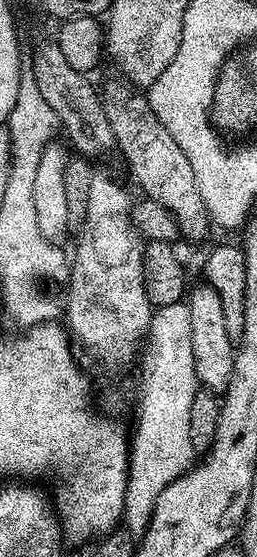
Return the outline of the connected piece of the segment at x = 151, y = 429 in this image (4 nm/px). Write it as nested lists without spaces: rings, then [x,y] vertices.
[[[181,301],[176,304],[168,304],[159,306],[152,315],[150,325],[150,338],[148,341],[148,347],[154,350],[152,355],[152,361],[150,363],[150,369],[145,373],[142,379],[142,385],[140,387],[140,399],[138,401],[138,414],[134,417],[134,433],[129,434],[130,438],[130,478],[126,484],[126,511],[124,514],[124,525],[129,532],[135,535],[142,535],[146,532],[146,527],[150,523],[150,518],[154,516],[154,504],[156,499],[160,495],[160,491],[164,491],[164,487],[168,487],[176,479],[183,477],[185,473],[191,472],[192,466],[195,464],[196,450],[192,443],[192,431],[190,430],[190,420],[192,419],[192,401],[195,398],[197,392],[200,389],[200,382],[195,371],[195,360],[193,358],[192,350],[192,313],[190,306],[187,302]]]

